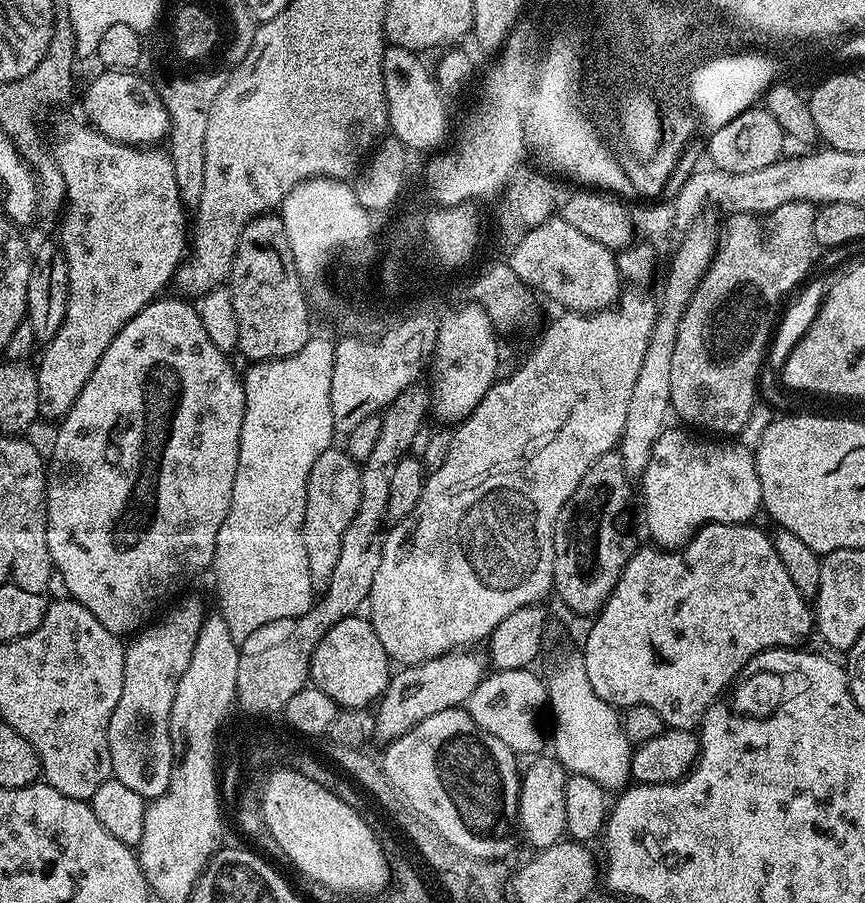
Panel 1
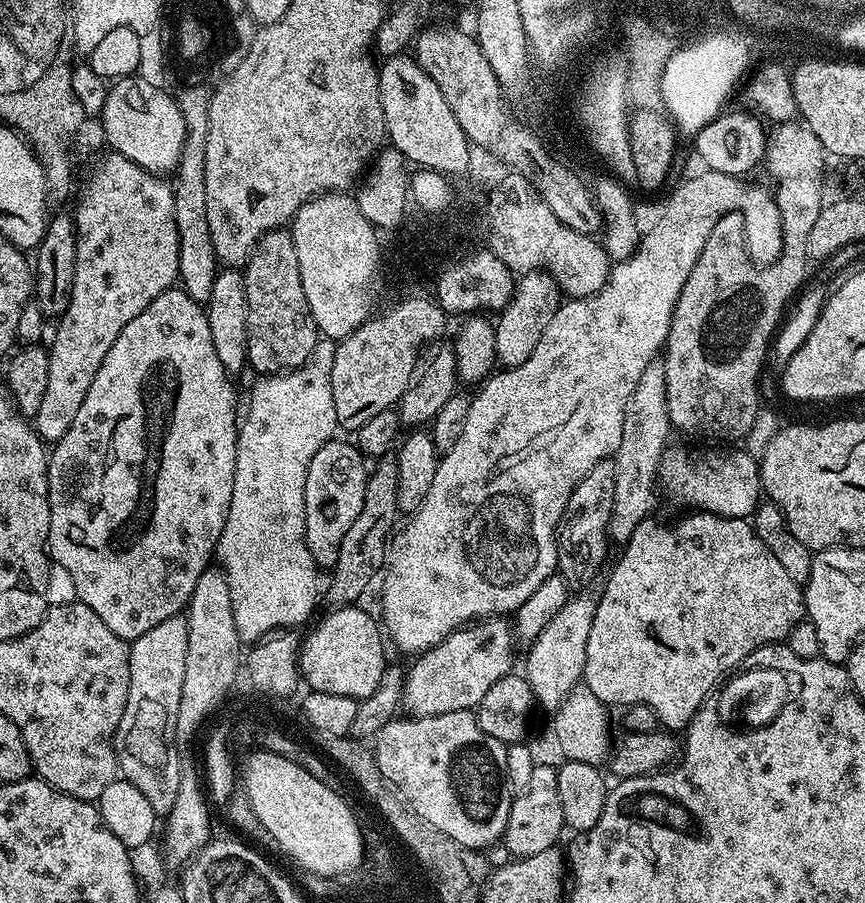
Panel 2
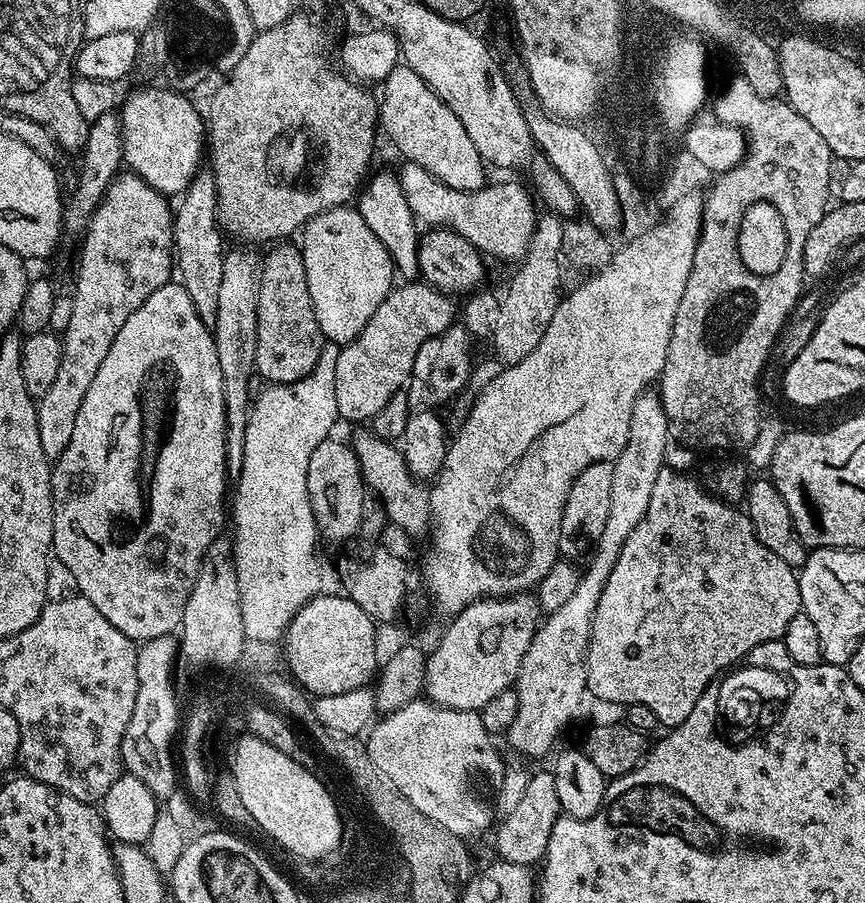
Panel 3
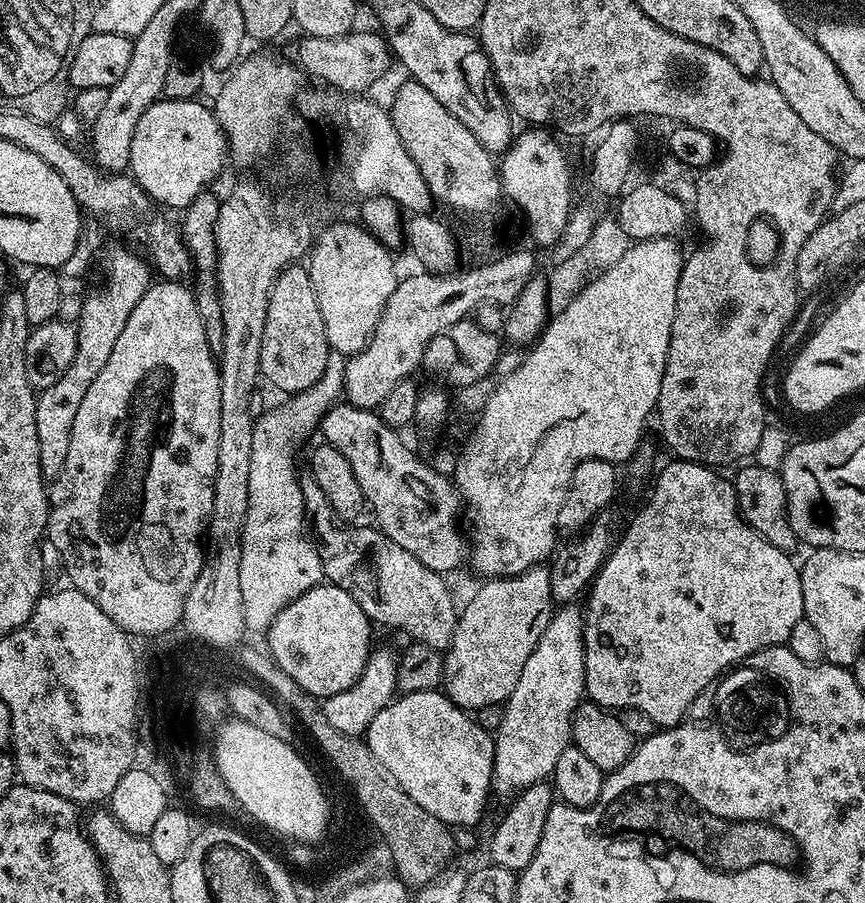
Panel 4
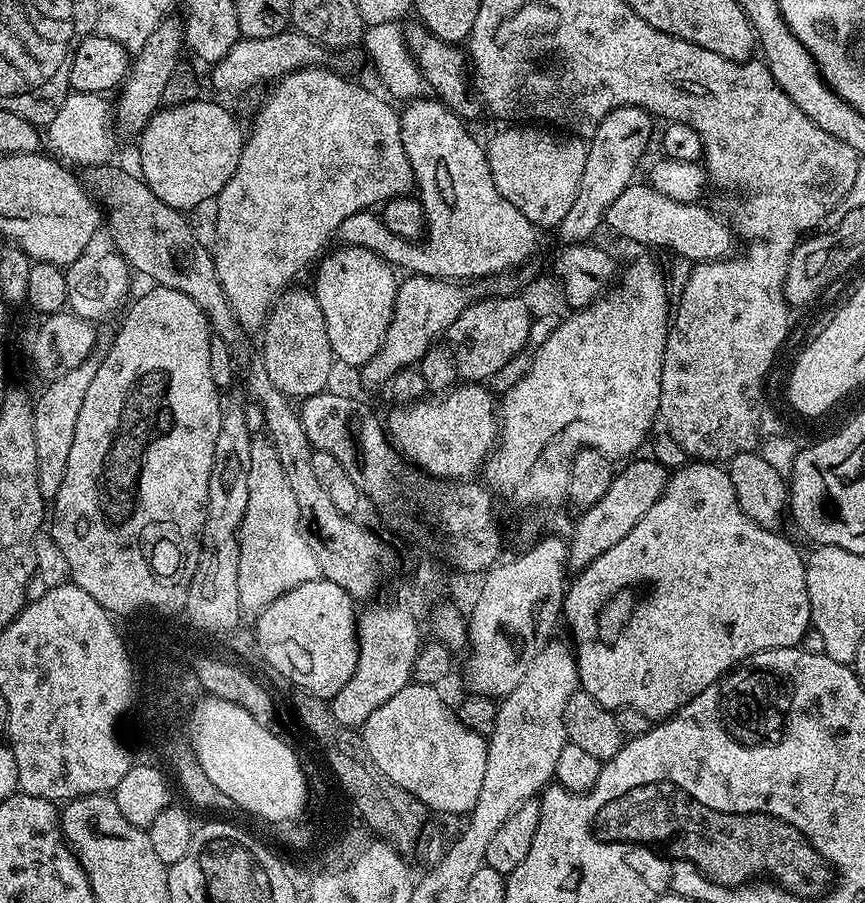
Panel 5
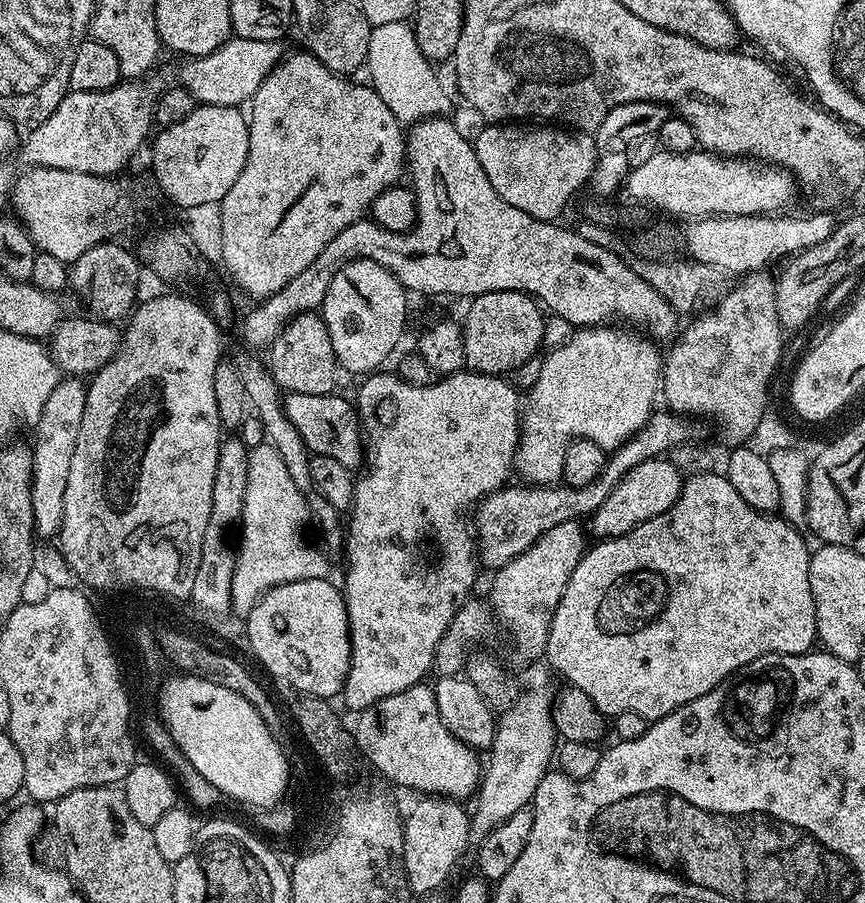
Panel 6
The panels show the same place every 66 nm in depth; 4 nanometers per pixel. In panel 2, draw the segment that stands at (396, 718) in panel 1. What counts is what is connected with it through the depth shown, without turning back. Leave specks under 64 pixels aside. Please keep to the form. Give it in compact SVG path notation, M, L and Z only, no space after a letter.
M485 618L479 622L473 622L463 628L457 628L442 642L438 642L436 648L428 652L421 652L415 657L412 669L407 669L404 678L404 699L402 708L409 717L437 716L438 714L450 714L451 712L466 712L475 709L482 702L486 690L498 682L498 678L509 675L512 668L512 644L514 645L514 628L507 619Z

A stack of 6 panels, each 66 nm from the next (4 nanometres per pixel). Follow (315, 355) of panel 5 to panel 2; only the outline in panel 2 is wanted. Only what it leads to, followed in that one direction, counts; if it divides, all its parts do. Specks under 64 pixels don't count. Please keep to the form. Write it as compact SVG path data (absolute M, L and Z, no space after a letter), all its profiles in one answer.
M288 230L266 232L249 252L242 268L244 278L244 306L248 310L248 364L256 374L289 372L302 366L314 350L318 333L310 314L306 294L302 290L302 278L298 274L298 254L294 250L292 233Z

